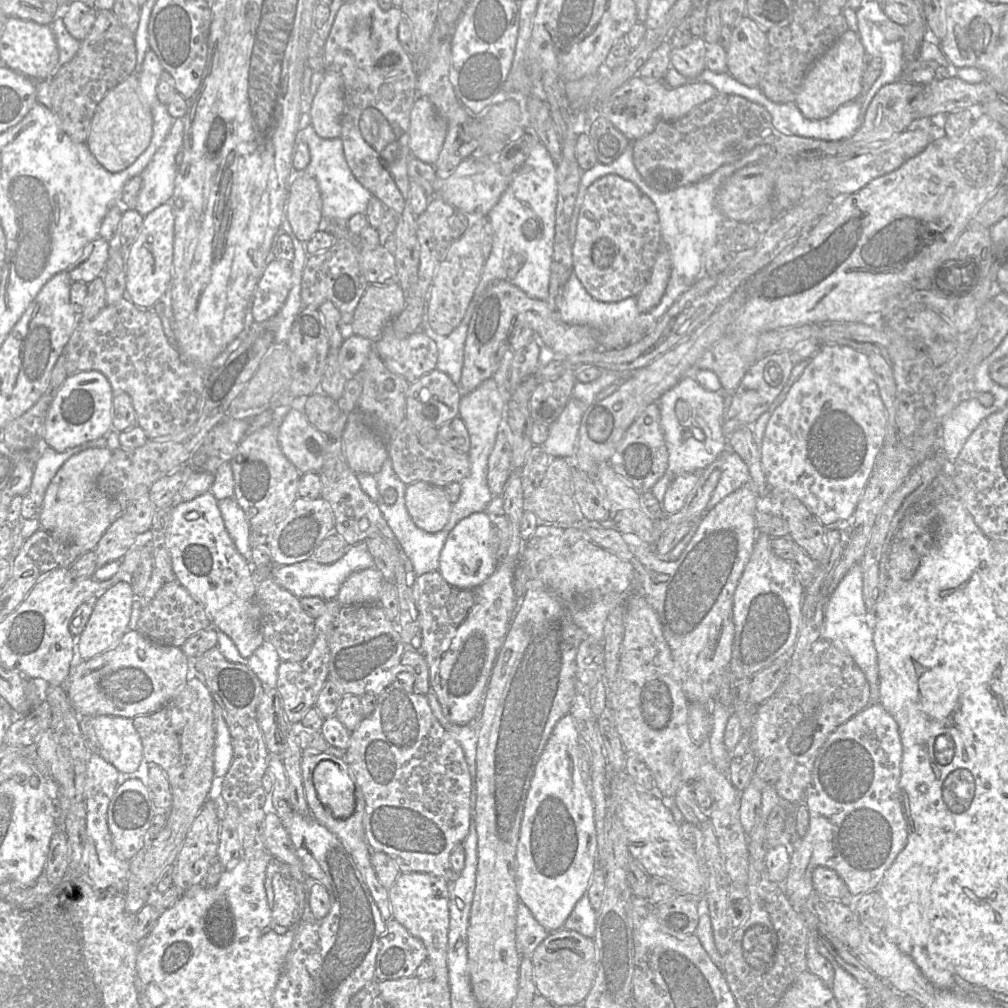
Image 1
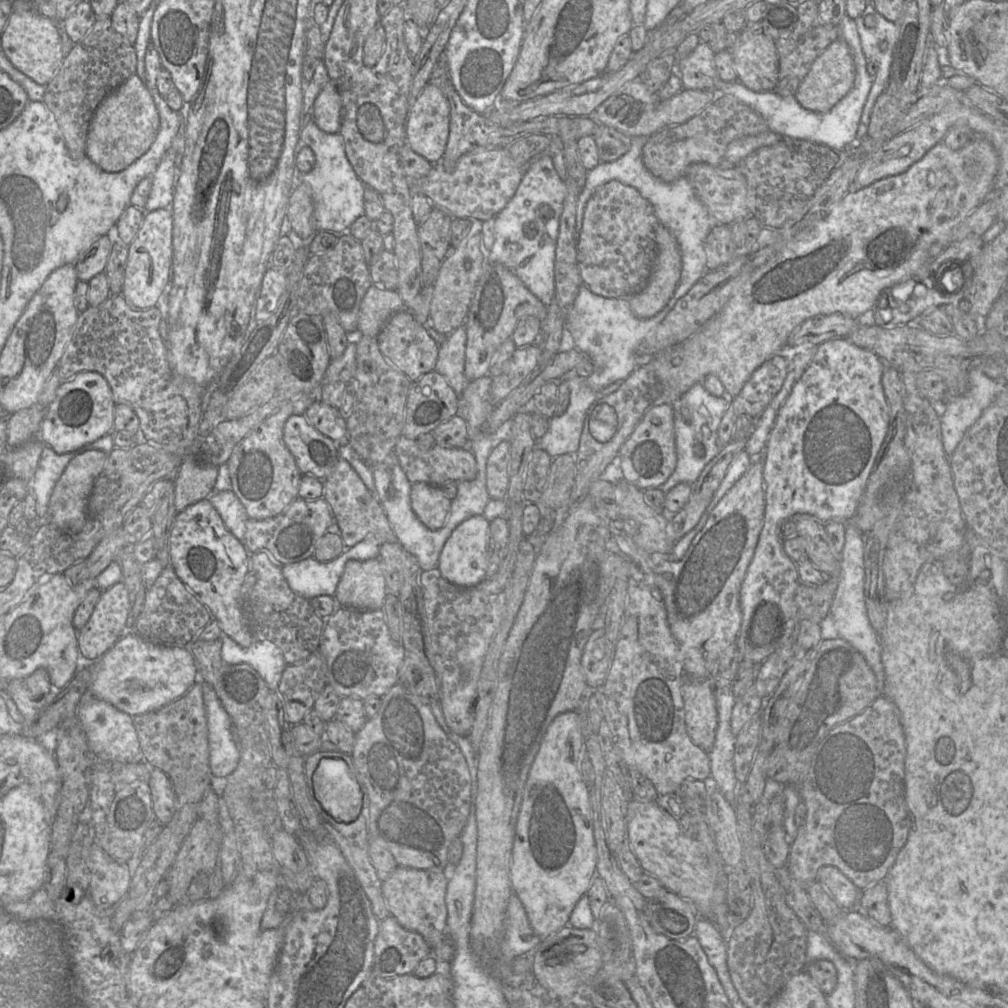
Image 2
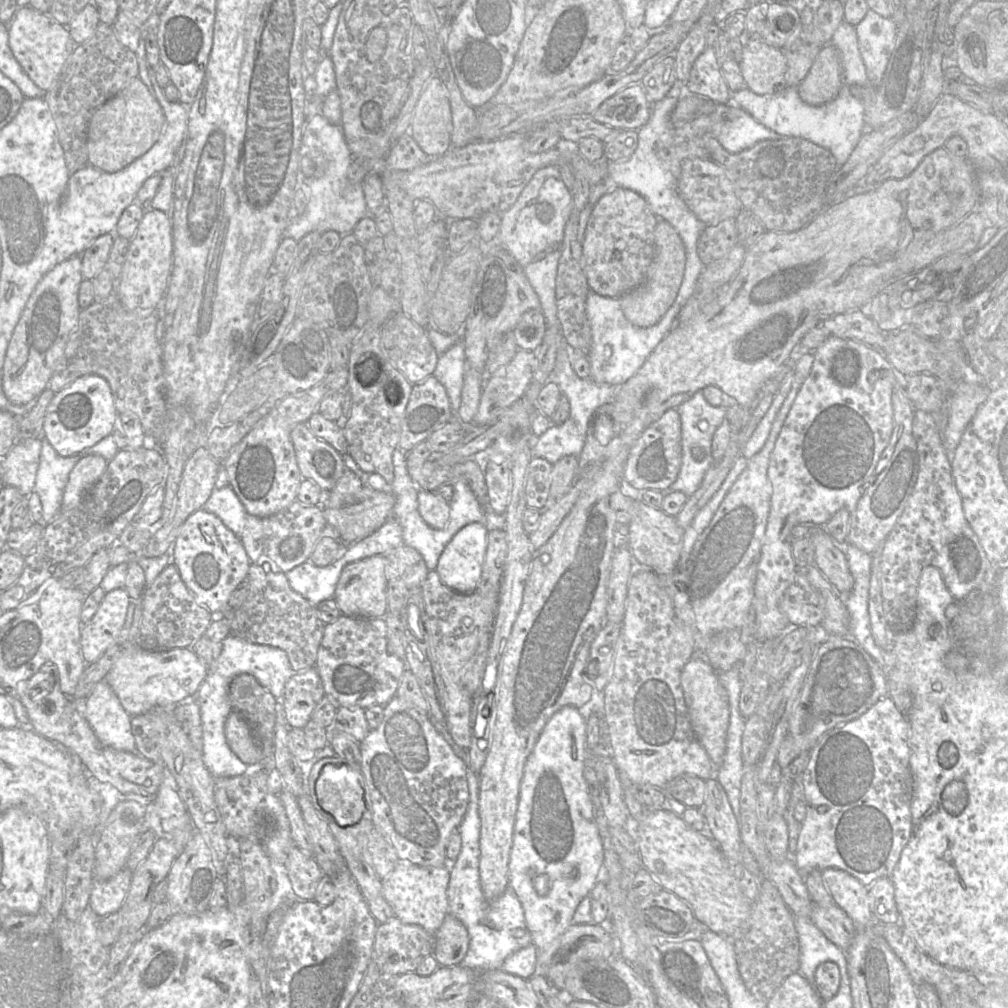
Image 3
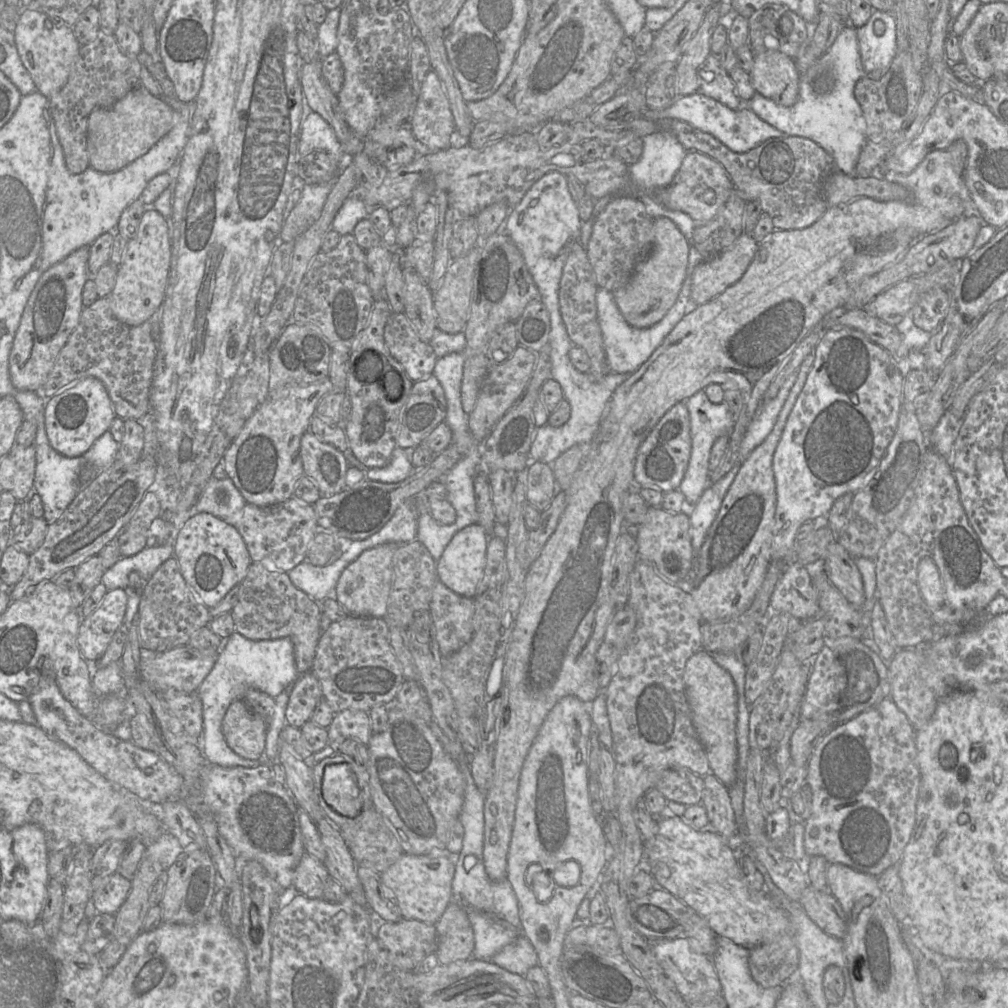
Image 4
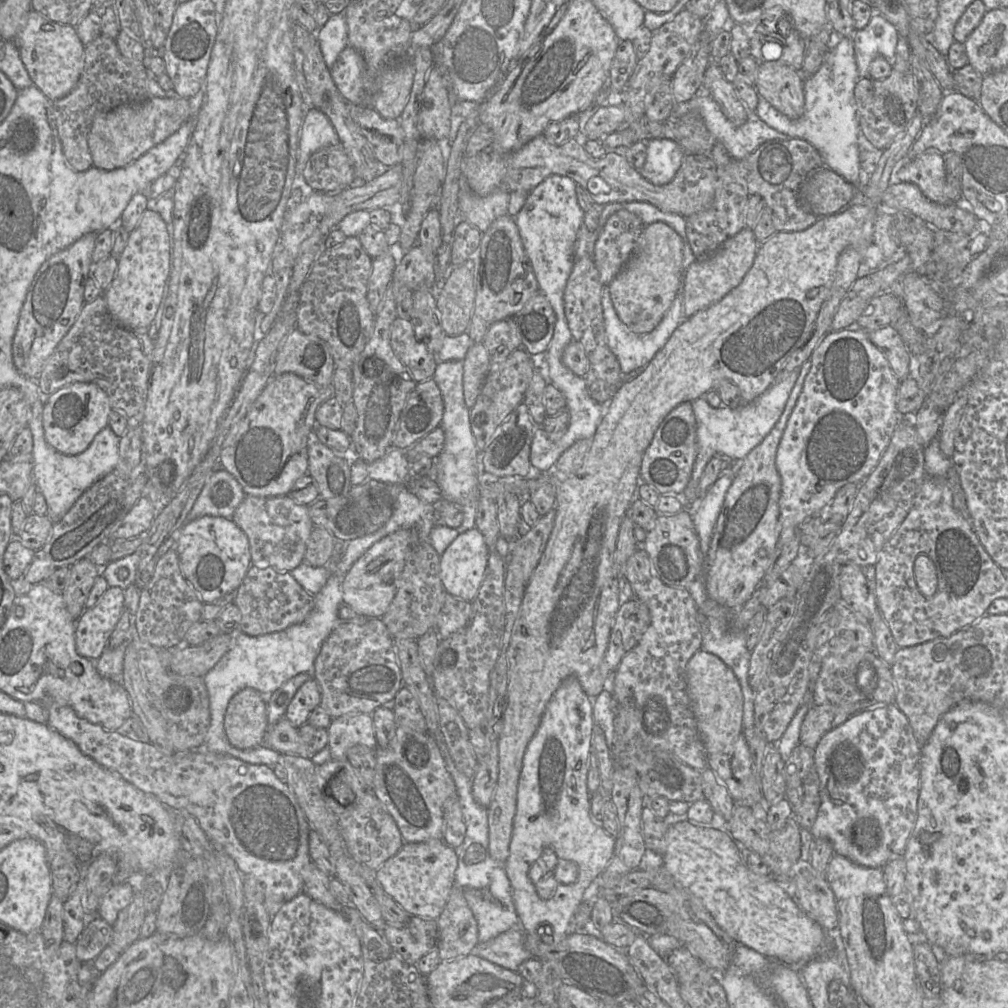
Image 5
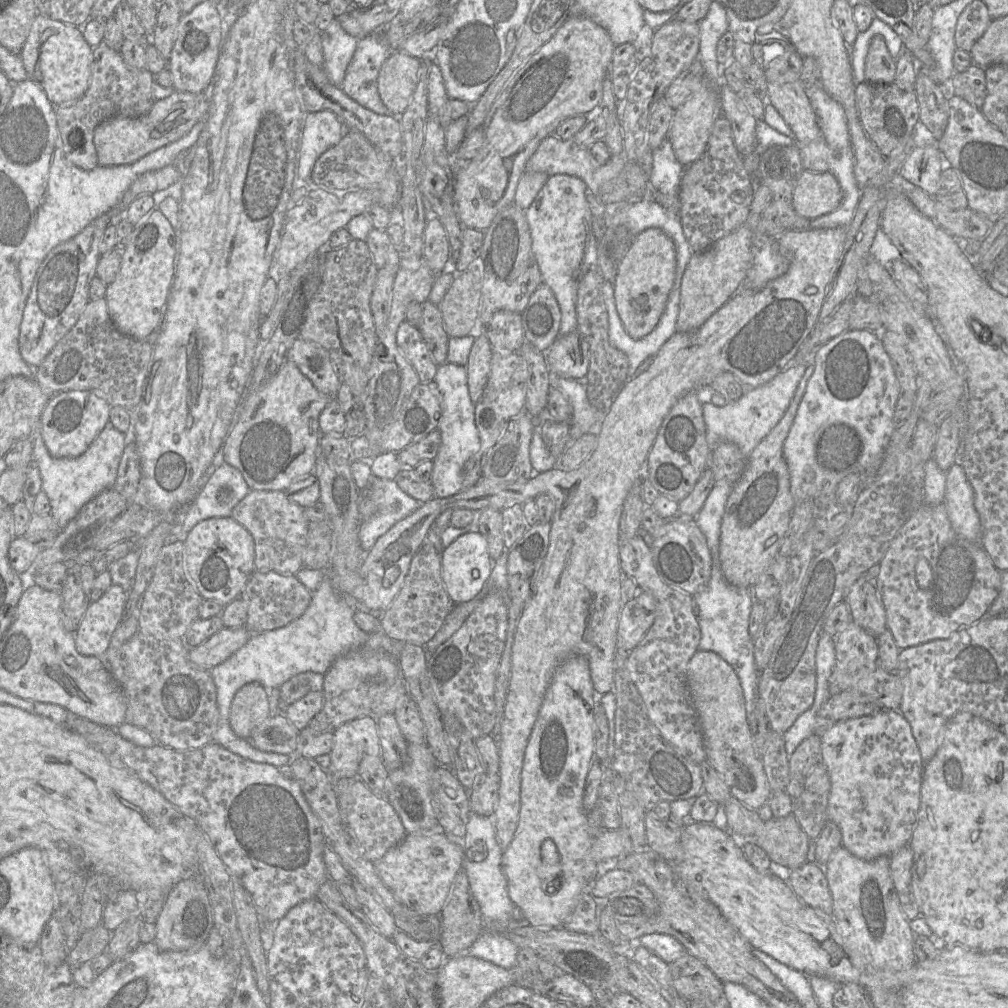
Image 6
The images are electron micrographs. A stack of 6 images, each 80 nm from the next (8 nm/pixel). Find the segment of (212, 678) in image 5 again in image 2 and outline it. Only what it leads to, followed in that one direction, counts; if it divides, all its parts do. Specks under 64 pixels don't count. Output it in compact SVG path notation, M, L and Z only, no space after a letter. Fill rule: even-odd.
M224 633L221 634L220 640L222 642L221 657L225 663L250 665L261 676L271 691L278 690L282 673L287 666L279 647L270 641L255 641L250 647L243 648ZM203 683L203 698L207 715L211 773L226 778L236 769L240 753L236 746L231 718L215 690Z

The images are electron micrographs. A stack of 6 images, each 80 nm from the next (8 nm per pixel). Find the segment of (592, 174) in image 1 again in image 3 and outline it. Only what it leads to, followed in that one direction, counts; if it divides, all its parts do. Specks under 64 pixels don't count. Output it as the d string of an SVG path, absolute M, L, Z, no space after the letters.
M652 108L649 120L637 130L638 143L632 156L627 160L608 162L608 174L599 184L590 186L588 203L593 210L597 201L605 194L616 188L626 188L641 195L648 203L651 211L659 219L671 224L681 237L686 251L686 265L682 283L674 303L683 307L688 299L696 292L700 274L705 265L697 251L698 239L705 228L688 208L678 191L678 180L681 173L681 163L675 159L673 148L673 125L671 109Z

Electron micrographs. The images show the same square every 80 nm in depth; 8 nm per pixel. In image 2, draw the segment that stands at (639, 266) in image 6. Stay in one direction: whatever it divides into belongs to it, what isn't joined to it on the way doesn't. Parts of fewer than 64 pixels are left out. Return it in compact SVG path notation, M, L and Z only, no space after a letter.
M659 224L656 231L656 256L647 285L629 297L632 313L642 319L655 316L672 297L681 276L681 251L673 234Z

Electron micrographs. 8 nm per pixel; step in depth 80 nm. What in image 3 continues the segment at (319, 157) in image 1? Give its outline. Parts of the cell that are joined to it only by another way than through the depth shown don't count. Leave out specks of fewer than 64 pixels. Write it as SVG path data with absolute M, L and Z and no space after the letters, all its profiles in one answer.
M314 113L307 119L303 128L302 145L322 151L328 165L324 174L319 178L308 178L298 171L296 189L302 189L308 202L304 212L293 217L288 223L284 237L293 238L298 242L306 234L314 231L323 233L334 230L341 236L352 233L358 221L369 213L361 182L351 182L347 176L352 162L352 154L346 144L341 127L329 123L321 113Z

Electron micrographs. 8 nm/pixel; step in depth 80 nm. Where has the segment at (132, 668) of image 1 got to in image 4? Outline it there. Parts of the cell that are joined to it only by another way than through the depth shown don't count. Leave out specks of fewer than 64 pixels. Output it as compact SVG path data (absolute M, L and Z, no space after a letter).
M189 645L178 646L164 652L152 652L141 648L140 672L147 684L157 693L168 690L177 692L197 692L200 684L212 670L219 650L199 650Z

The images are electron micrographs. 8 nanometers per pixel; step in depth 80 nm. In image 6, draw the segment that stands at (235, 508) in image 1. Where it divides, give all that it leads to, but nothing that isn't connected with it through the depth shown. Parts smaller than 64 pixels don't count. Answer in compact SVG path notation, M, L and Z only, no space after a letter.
M223 462L219 467L212 468L204 479L204 484L193 501L184 509L183 517L178 526L178 540L185 540L186 535L200 521L213 517L229 517L233 508L248 494L250 488L242 473Z

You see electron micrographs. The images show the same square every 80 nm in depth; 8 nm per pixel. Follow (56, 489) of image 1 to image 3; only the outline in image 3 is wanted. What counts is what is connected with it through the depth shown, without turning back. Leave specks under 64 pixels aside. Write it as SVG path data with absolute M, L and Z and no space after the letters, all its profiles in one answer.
M100 455L83 456L69 474L63 493L61 510L75 508L104 473L107 464L108 461Z

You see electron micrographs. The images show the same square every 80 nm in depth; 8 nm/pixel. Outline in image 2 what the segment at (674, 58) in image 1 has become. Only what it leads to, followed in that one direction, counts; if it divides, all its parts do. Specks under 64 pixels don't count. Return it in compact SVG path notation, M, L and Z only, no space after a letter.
M700 42L684 59L676 64L684 89L717 91L720 79L714 65L715 53L708 43Z

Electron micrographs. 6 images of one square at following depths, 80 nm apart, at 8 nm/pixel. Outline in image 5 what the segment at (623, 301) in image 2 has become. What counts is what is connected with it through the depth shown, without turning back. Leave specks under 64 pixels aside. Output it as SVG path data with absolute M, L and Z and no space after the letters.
M603 285L601 292L601 303L603 309L606 341L609 349L616 356L620 369L624 374L637 370L642 366L646 366L664 347L676 328L683 322L685 319L684 307L680 306L684 304L678 302L679 295L680 292L678 288L671 306L667 310L660 323L651 332L646 334L635 334L630 331L618 317L611 299L609 285Z

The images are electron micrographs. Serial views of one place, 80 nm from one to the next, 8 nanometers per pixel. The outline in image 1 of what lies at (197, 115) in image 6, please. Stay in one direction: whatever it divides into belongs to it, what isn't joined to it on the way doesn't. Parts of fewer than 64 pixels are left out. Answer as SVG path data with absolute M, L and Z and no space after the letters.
M137 74L111 89L100 101L85 142L91 154L107 171L121 172L133 164L150 144L153 133L152 108L144 100Z

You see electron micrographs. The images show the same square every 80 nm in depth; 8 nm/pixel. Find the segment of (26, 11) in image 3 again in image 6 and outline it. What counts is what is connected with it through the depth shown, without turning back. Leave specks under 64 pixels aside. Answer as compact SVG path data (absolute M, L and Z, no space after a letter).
M38 14L20 53L28 79L38 85L56 107L73 104L88 89L93 48L85 41L82 27L65 24Z

